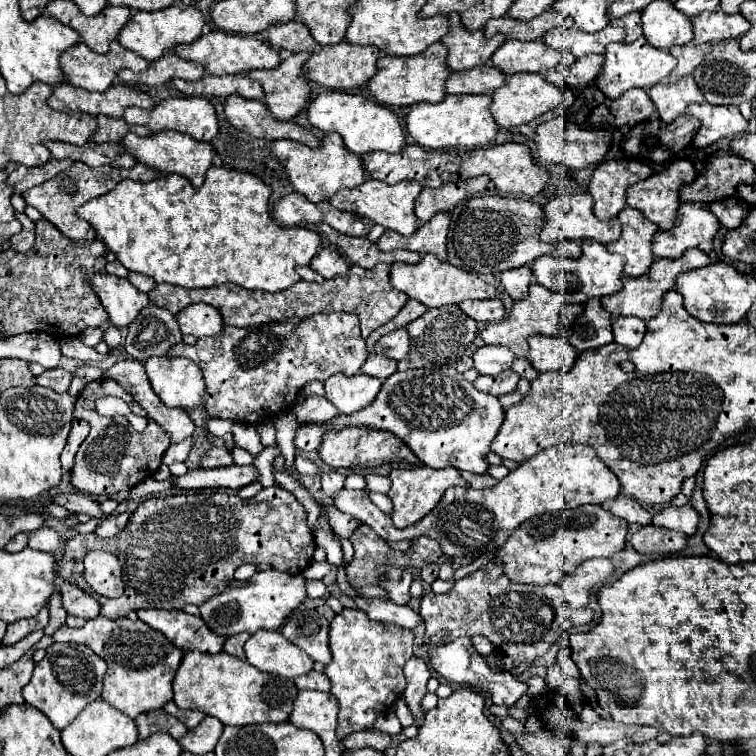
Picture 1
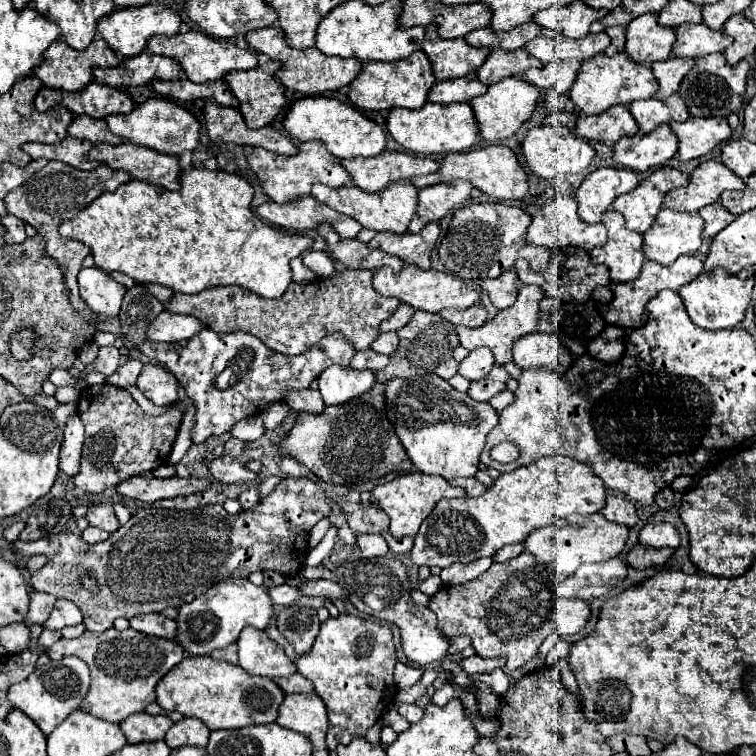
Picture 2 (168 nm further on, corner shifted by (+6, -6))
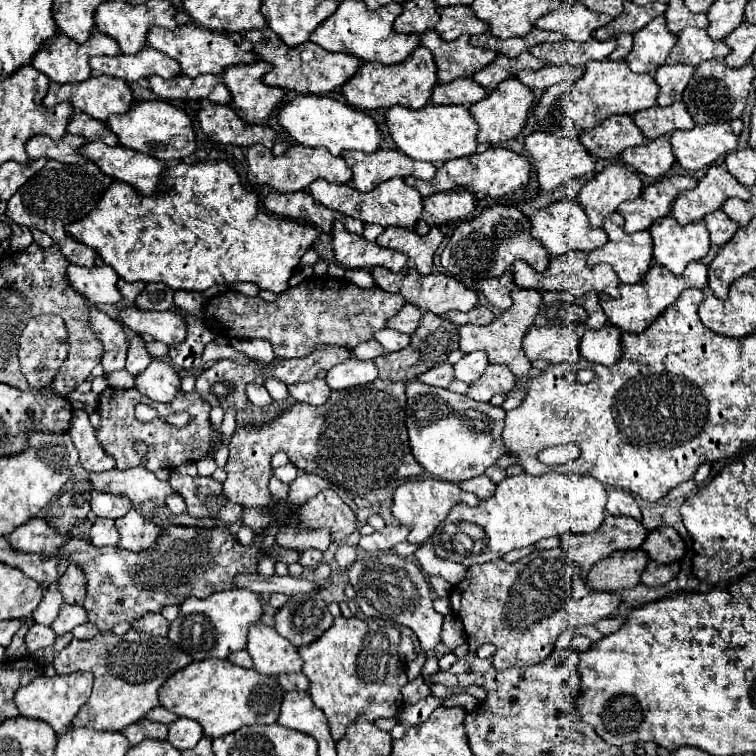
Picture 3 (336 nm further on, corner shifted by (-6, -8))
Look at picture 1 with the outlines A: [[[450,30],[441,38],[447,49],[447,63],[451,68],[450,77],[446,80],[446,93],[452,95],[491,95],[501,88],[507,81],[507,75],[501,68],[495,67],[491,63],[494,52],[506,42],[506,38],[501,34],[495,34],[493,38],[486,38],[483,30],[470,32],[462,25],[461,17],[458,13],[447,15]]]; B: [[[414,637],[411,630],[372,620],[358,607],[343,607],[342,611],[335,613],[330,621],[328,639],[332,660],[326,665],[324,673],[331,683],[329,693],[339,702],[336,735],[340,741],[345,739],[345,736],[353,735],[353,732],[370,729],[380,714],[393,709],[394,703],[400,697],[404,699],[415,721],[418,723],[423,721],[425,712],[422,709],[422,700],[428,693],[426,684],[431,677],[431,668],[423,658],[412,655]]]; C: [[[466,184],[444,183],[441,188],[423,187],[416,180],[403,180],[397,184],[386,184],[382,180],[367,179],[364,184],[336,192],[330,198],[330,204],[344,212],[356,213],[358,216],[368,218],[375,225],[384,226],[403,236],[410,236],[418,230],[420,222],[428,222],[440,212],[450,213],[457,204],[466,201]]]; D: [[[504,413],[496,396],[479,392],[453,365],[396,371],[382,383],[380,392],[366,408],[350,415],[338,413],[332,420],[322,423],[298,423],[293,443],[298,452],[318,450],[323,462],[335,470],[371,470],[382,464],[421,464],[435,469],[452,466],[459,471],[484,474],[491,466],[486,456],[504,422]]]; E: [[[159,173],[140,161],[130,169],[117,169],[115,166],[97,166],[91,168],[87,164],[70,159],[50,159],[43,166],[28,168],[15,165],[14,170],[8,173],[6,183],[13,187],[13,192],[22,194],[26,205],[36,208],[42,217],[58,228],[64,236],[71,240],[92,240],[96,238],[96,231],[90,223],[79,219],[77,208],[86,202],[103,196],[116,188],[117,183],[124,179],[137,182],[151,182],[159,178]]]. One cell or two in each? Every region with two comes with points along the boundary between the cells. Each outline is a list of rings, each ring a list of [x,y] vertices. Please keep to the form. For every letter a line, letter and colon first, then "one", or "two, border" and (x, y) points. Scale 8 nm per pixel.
A: two, border (490, 63), (470, 67), (451, 71)
B: two, border (413, 655), (403, 665), (402, 670), (406, 684), (401, 696)
C: two, border (423, 187), (414, 201), (415, 216), (420, 221)
D: two, border (318, 449), (322, 437), (329, 430), (366, 426), (397, 435), (420, 463)
E: two, border (73, 161), (66, 169), (60, 171), (54, 177), (34, 187), (30, 187), (22, 194)

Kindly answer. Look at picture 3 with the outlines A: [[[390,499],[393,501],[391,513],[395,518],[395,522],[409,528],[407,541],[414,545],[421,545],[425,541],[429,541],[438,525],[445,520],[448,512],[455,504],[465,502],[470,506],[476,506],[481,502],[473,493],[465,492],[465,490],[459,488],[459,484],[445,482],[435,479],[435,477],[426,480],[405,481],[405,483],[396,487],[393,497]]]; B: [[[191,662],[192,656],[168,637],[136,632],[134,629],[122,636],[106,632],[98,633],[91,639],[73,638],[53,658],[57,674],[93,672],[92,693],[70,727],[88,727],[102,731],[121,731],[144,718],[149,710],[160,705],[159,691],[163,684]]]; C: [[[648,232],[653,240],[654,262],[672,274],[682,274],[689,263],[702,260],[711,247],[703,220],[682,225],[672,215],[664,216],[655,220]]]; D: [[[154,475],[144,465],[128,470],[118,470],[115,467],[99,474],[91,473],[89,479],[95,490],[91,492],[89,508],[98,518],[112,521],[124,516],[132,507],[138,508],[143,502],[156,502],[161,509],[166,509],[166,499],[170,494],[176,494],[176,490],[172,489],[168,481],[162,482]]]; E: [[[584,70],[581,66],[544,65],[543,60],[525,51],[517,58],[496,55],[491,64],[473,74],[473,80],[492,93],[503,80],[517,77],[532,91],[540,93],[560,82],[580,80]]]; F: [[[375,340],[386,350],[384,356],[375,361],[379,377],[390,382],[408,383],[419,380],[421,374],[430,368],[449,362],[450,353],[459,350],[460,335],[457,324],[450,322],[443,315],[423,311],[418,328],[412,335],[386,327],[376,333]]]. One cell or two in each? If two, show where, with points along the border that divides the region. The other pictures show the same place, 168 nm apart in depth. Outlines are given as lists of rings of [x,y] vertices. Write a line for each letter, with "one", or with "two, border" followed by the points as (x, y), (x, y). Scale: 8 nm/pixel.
A: one
B: one
C: one
D: two, border (95, 489), (123, 495), (131, 501), (133, 506)
E: two, border (544, 67), (538, 69), (525, 68), (517, 76)
F: two, border (411, 335), (406, 347), (386, 353)

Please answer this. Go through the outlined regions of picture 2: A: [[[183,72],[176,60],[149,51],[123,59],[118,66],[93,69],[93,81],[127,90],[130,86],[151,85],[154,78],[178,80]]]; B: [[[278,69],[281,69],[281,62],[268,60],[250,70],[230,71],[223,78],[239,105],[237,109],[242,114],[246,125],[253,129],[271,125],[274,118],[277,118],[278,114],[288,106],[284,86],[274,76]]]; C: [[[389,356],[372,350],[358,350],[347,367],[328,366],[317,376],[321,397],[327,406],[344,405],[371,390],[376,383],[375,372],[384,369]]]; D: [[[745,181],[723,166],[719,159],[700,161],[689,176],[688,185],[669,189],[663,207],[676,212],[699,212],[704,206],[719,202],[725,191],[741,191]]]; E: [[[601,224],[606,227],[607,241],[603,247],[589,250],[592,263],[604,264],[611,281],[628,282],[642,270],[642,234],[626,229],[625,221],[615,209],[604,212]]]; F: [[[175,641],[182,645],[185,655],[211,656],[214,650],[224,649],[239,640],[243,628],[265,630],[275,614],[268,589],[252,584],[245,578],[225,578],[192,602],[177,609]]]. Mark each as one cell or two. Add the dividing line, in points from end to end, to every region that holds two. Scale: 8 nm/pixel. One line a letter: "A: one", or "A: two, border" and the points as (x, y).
A: one
B: one
C: two, border (349, 366), (356, 369), (371, 369), (374, 372)
D: one
E: one
F: one

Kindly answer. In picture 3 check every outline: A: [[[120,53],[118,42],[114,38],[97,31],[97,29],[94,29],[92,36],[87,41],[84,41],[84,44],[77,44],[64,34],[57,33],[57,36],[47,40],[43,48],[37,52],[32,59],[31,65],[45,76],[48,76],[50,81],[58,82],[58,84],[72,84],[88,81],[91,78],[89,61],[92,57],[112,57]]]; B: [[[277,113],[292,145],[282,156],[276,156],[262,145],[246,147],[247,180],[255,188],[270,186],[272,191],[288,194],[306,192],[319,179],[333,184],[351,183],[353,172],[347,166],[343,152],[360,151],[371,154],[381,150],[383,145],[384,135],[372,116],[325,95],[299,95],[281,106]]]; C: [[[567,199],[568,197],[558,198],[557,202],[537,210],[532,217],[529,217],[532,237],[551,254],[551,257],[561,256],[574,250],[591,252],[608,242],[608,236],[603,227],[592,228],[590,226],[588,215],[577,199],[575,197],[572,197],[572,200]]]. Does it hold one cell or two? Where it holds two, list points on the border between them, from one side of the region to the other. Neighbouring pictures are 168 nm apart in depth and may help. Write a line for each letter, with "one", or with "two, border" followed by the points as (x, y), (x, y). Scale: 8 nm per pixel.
A: one
B: two, border (292, 142), (311, 147), (324, 146), (332, 154), (342, 156)
C: one

